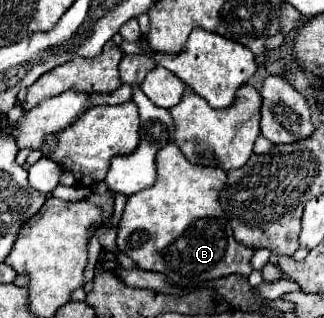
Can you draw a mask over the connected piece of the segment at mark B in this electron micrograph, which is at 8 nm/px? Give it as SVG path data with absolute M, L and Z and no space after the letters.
M167 144L155 156L157 180L151 188L141 190L127 198L121 220L117 224L117 248L127 254L139 268L165 274L177 286L197 286L199 282L229 276L229 274L251 274L253 248L239 244L227 224L225 212L219 206L219 192L225 184L225 172L219 168L203 168L187 162L175 144Z

